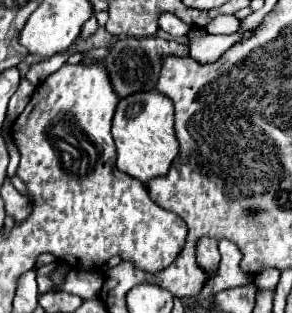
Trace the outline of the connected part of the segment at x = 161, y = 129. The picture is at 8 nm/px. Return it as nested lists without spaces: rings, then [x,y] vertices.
[[[137,92],[123,98],[115,110],[111,134],[119,156],[117,168],[143,184],[157,176],[165,176],[179,150],[173,130],[173,102],[159,92]]]

